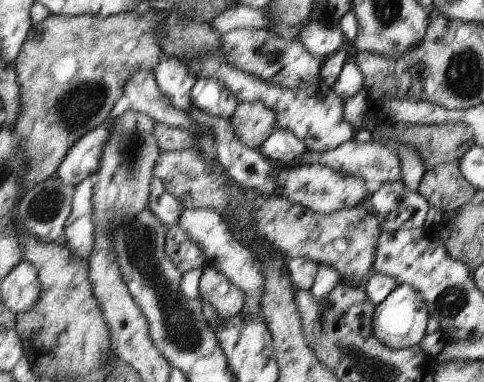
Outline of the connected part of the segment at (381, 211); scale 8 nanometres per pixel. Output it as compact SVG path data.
M402 180L381 184L380 189L370 194L369 198L375 215L382 223L383 230L420 228L423 226L426 214L431 207L418 190L410 190Z

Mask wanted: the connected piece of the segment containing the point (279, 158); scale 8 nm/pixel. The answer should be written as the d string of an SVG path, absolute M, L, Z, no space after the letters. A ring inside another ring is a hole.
M276 128L264 142L260 152L273 164L291 166L308 152L308 148L306 142L300 140L295 133Z

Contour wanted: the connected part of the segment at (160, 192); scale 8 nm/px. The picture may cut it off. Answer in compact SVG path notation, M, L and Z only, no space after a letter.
M153 176L149 184L149 202L147 208L150 209L164 224L168 225L168 230L179 224L182 213L186 206L180 202L169 190L166 190L164 183L158 177Z

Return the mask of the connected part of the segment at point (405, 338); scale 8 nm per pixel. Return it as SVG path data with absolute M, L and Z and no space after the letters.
M397 285L375 308L371 324L373 335L391 349L407 349L418 346L426 335L427 322L430 318L423 295L411 285Z

